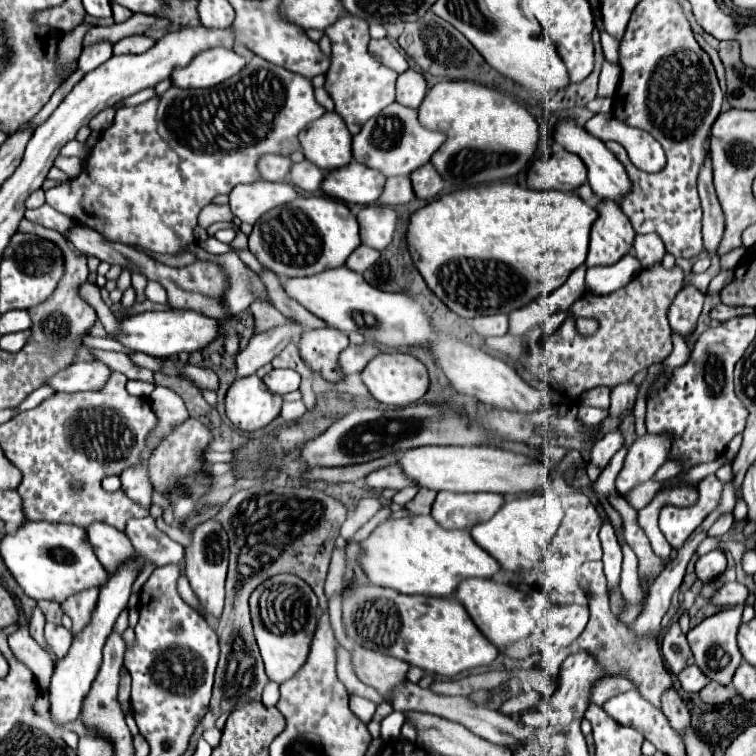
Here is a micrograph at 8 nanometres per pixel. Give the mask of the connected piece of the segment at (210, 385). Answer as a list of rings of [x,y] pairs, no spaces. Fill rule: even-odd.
[[[180,365],[182,373],[186,377],[190,377],[198,387],[202,389],[218,389],[218,375],[212,369],[204,369],[204,367],[194,367],[194,365]]]

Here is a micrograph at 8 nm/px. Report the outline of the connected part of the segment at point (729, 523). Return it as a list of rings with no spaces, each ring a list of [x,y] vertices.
[[[733,514],[722,515],[709,529],[708,537],[720,538],[734,525]]]

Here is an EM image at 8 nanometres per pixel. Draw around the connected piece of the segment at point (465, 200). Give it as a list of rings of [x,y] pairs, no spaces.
[[[490,183],[462,189],[428,203],[410,215],[406,243],[414,267],[440,301],[460,317],[510,313],[532,299],[560,287],[568,275],[586,261],[590,227],[596,211],[574,193],[534,191],[514,183]]]

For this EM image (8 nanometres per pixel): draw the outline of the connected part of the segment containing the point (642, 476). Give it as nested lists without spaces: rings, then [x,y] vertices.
[[[646,435],[636,439],[626,455],[624,467],[616,479],[616,489],[626,495],[636,485],[652,479],[652,475],[666,463],[668,439],[664,435]]]

